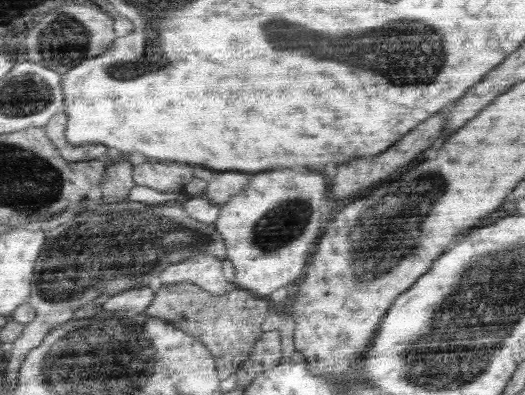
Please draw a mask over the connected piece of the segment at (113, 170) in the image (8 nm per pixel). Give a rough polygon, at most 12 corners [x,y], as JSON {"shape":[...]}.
{"shape":[[129,160],[108,162],[105,202],[127,201],[136,186]]}

